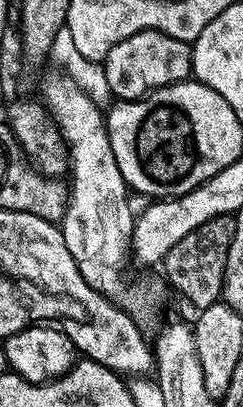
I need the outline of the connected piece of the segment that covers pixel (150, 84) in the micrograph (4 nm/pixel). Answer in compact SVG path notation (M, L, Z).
M139 31L139 35L131 35L131 39L115 43L103 66L112 96L122 101L136 101L164 85L190 80L193 51L190 42L171 39L171 35L163 35L159 31Z

